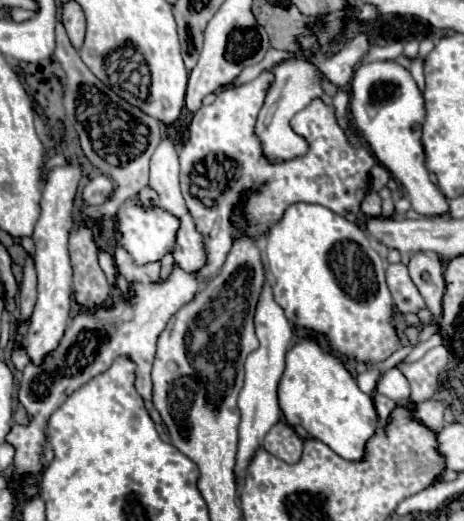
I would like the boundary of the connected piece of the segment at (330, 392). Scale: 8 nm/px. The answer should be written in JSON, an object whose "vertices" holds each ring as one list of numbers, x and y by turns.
{"vertices":[[312,336,302,338,286,352,286,370,278,384,278,404,290,426,304,426,312,438,322,440,346,460,360,460,364,456,364,444,378,426,372,398,358,388,346,364,322,350]]}

